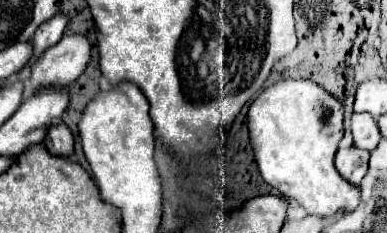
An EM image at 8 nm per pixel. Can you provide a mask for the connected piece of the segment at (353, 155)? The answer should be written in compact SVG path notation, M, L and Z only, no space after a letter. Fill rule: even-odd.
M355 146L348 149L338 149L335 155L335 167L346 181L360 185L362 177L368 171L368 157L370 157L368 151Z

